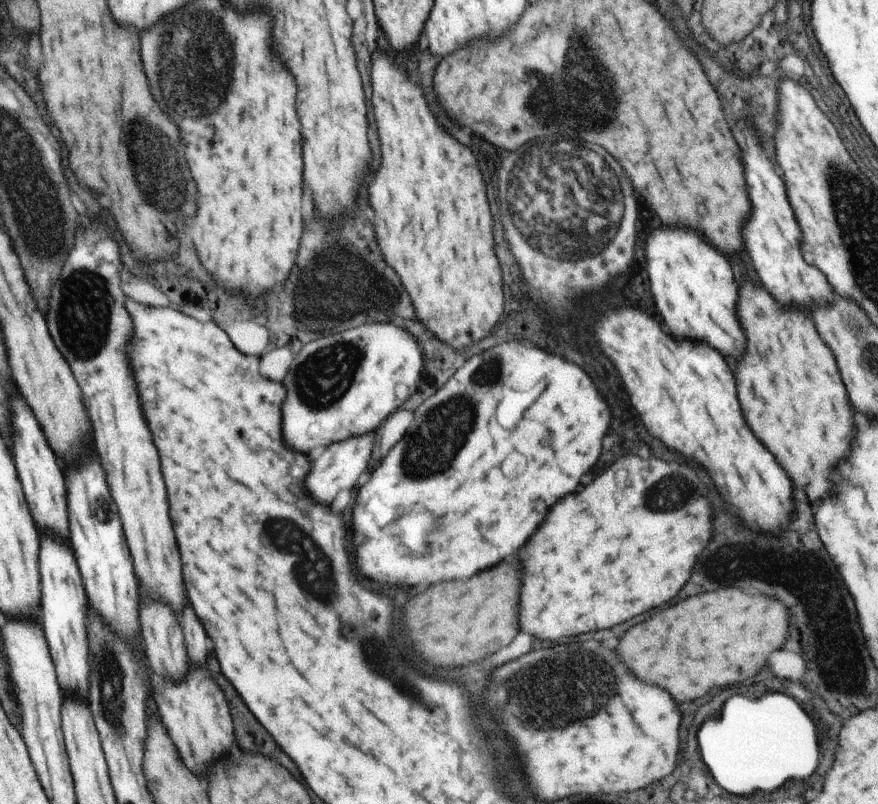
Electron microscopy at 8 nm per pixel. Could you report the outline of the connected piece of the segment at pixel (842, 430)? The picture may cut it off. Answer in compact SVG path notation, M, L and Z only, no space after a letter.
M746 284L740 290L738 316L748 338L748 352L744 354L742 364L736 368L738 400L744 408L744 418L752 432L760 436L760 442L774 454L776 462L788 472L794 486L802 488L812 504L820 498L824 500L824 496L832 496L834 492L828 476L836 464L848 456L854 432L852 408L838 374L834 354L820 340L820 334L816 332L808 314L784 310L764 288L756 288L754 284Z

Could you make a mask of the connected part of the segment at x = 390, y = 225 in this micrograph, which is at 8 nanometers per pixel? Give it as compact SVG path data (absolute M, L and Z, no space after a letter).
M374 54L372 56L372 84L374 84L374 98L372 98L372 104L374 104L374 110L376 110L376 122L378 122L378 136L380 136L380 142L382 142L382 166L380 170L376 172L372 184L370 184L370 204L376 212L376 222L378 222L378 228L376 228L376 236L378 236L378 244L384 252L384 258L388 262L390 268L394 268L394 272L398 274L398 278L402 280L406 292L410 294L412 298L412 304L414 304L414 310L416 310L416 316L418 320L440 340L446 340L444 344L460 350L460 348L466 348L466 346L472 346L474 342L472 340L482 340L486 336L490 336L490 332L494 330L494 326L500 322L502 314L504 314L504 294L502 294L502 272L500 272L500 264L496 260L496 254L494 254L494 242L492 242L492 214L490 214L490 208L488 208L488 200L486 200L486 186L484 186L484 180L482 180L482 174L478 170L478 162L474 158L474 154L462 146L460 142L456 142L450 134L446 134L434 114L430 112L426 100L422 98L422 90L418 84L412 84L404 72L400 72L398 66L390 64L382 54Z

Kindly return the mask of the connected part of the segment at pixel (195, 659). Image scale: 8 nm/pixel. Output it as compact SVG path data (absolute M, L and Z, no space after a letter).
M188 608L182 612L182 622L180 622L182 630L184 630L184 636L186 636L186 646L188 646L188 656L190 656L190 662L194 666L200 666L204 668L206 664L206 658L208 658L208 644L206 644L206 634L204 634L204 628L202 624L198 622L194 610Z

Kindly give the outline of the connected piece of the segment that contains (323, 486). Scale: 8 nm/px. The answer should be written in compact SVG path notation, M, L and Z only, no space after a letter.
M369 433L327 446L318 460L312 464L312 472L308 472L308 476L306 476L306 488L308 488L308 494L312 496L312 500L316 500L318 504L330 504L340 490L355 488L360 474L367 471L373 439L374 433Z

